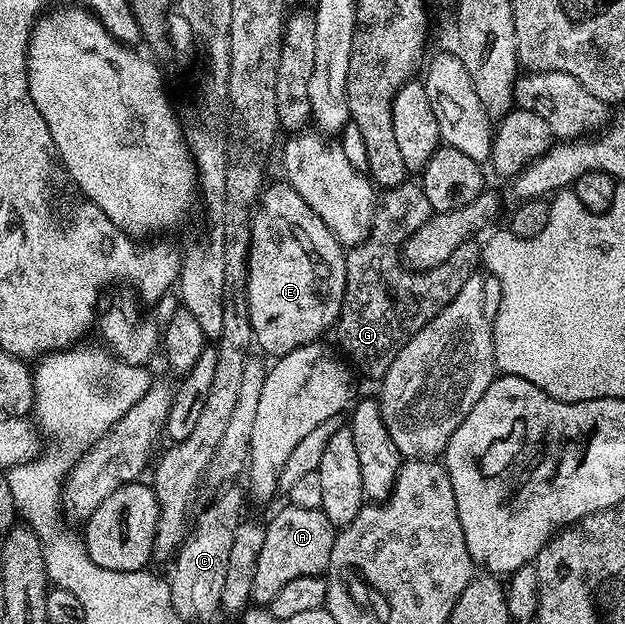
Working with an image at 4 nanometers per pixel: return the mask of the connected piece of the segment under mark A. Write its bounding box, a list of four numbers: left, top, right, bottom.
[251,505,334,605]

